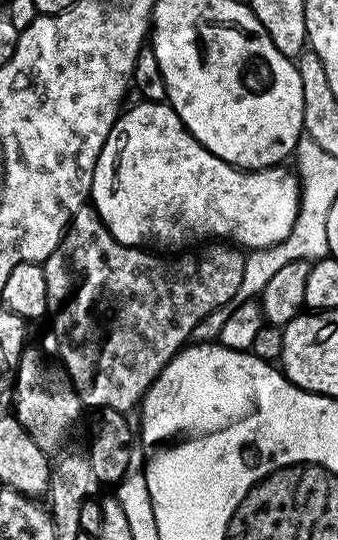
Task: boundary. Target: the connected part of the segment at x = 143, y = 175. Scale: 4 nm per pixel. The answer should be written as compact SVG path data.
M138 101L135 107L129 107L127 106L119 114L117 121L114 122L108 133L108 141L104 141L104 149L100 149L100 157L96 161L90 190L92 206L98 211L98 216L104 221L104 225L112 233L112 237L116 237L116 241L120 241L125 247L153 249L158 253L181 253L203 241L229 241L242 249L271 247L284 241L284 237L288 237L288 233L292 233L292 225L296 225L300 198L300 184L297 174L293 170L285 171L287 168L279 165L265 167L262 171L241 171L238 167L220 161L220 157L216 157L211 151L204 149L204 145L200 145L200 141L196 141L196 137L192 137L192 133L188 133L184 121L180 121L180 117L170 107L169 102Z

